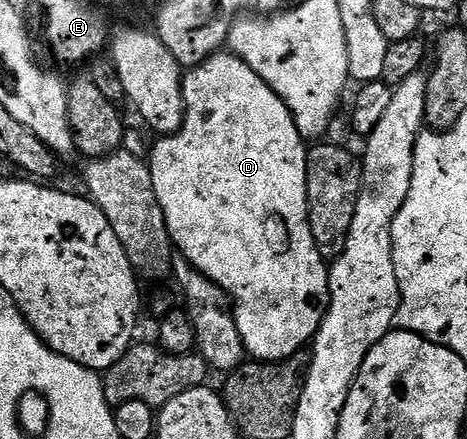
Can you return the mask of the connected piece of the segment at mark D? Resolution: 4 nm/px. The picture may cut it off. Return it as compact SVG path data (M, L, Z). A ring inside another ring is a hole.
M222 50L209 56L202 64L189 69L182 77L182 97L186 103L186 118L179 132L170 136L162 136L154 144L154 149L148 155L152 186L156 190L156 198L164 210L166 225L174 247L180 253L181 259L187 260L197 272L203 272L212 282L216 282L226 291L232 301L236 326L240 330L240 338L244 342L247 353L255 361L286 360L289 356L303 351L309 345L322 325L326 316L326 306L330 302L330 269L323 260L310 229L308 214L308 186L306 185L306 154L307 141L302 139L300 130L296 130L296 122L284 106L284 102L275 92L252 70L240 57Z

